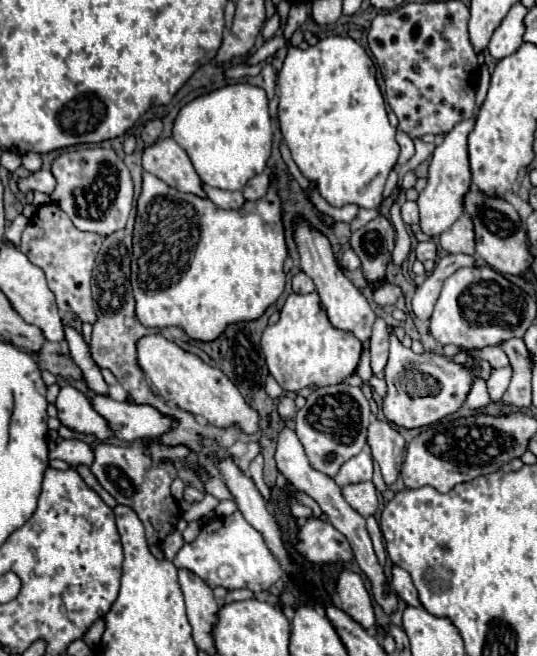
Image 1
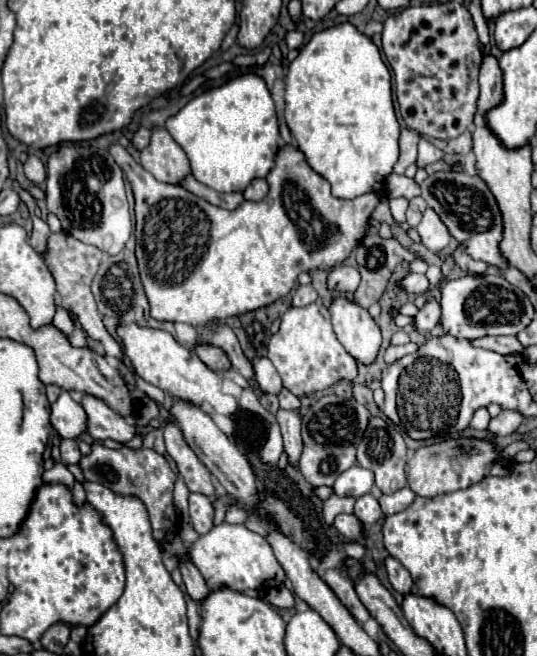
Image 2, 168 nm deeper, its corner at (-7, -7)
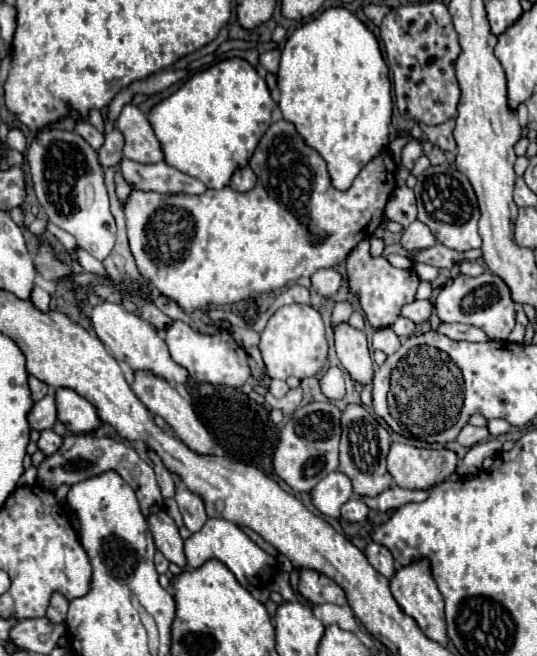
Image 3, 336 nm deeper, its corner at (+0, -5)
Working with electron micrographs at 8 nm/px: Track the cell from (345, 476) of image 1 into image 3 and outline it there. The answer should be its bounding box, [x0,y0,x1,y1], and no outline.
[311,471,353,519]

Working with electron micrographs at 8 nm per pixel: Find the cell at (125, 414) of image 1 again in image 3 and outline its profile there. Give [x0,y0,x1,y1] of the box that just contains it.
[55,389,101,435]

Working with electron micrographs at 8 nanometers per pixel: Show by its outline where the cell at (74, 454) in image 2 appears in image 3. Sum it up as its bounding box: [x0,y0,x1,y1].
[37,429,63,455]

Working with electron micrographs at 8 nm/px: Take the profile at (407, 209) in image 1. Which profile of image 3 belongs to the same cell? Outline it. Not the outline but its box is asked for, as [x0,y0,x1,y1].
[385,185,417,227]

